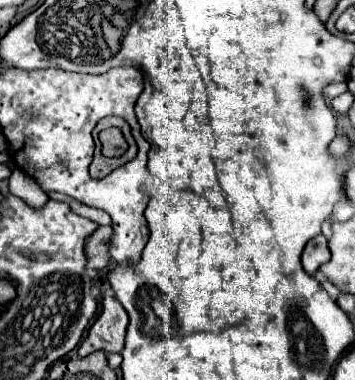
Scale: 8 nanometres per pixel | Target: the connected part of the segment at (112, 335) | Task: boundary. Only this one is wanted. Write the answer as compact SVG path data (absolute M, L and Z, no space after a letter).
M114 297L102 299L102 311L96 323L90 327L86 339L82 341L78 355L86 357L94 351L104 353L120 353L124 347L124 337L128 329L128 315L126 309Z

